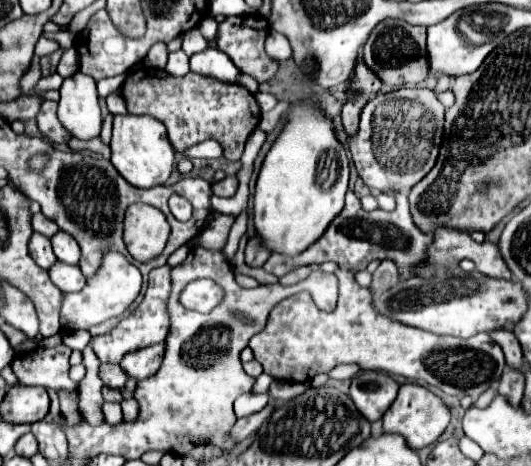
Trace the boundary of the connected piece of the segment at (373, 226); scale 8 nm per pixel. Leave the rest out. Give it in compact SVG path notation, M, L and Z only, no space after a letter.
M347 192L347 202L343 212L335 218L335 222L331 222L331 226L327 228L327 232L323 234L323 238L319 238L319 242L315 242L309 250L305 250L303 254L299 254L297 258L285 260L281 254L271 254L269 260L263 264L263 270L275 274L275 276L283 276L289 270L303 266L303 264L321 264L327 260L335 260L341 268L345 270L365 270L367 264L371 260L393 260L397 270L399 270L399 282L405 282L415 274L417 268L421 268L427 262L427 252L429 246L433 242L433 232L421 232L411 214L409 214L409 202L407 196L403 192L399 192L397 196L397 208L393 212L387 212L387 216L373 216L369 212L363 212L363 220L361 222L361 200L357 200L357 196L353 192Z

